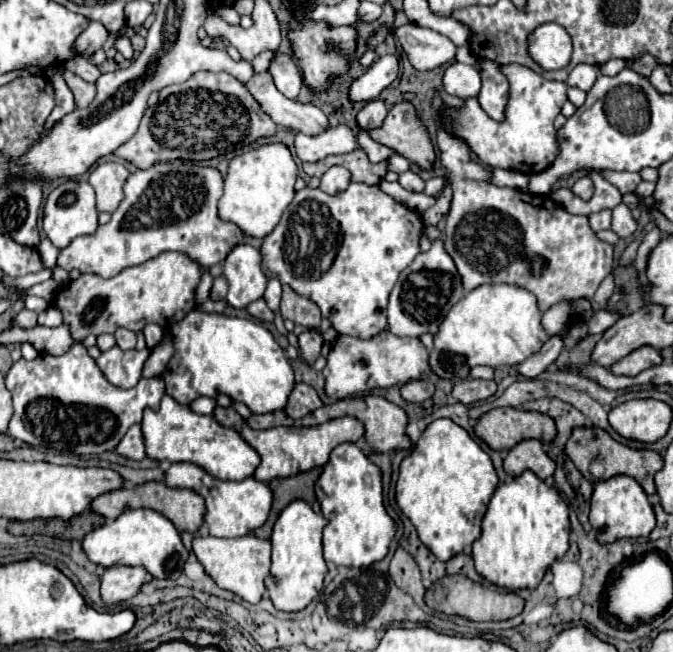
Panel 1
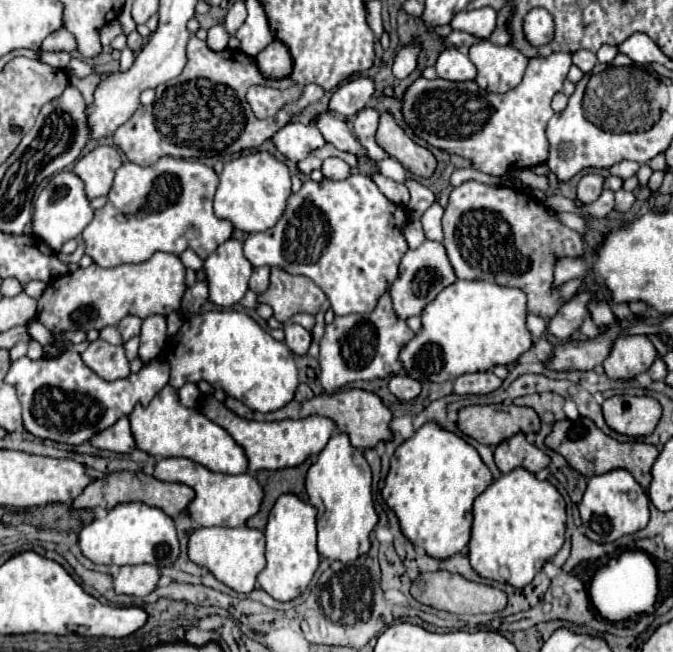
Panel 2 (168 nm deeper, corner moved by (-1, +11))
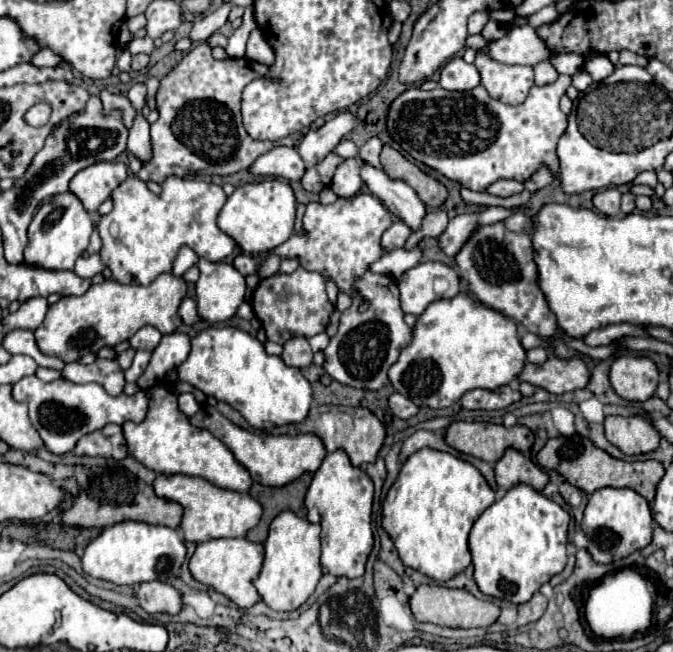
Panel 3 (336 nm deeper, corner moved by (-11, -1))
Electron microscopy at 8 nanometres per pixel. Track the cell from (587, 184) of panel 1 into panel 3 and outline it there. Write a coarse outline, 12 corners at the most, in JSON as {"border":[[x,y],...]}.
{"border":[[601,190],[593,196],[595,208],[605,216],[621,212],[621,192]]}

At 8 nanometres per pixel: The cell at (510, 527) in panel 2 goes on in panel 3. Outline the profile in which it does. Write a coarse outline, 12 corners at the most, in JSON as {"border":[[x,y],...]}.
{"border":[[517,484],[473,524],[473,578],[529,602],[567,562],[571,516]]}

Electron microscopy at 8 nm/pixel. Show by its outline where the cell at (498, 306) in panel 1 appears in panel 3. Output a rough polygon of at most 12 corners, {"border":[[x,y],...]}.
{"border":[[467,292],[431,302],[389,368],[417,406],[507,386],[517,324]]}

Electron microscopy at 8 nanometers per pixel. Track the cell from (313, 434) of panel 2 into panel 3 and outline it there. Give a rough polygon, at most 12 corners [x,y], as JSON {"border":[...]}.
{"border":[[213,406],[191,416],[249,470],[285,486],[315,472],[325,446],[315,434],[257,436]]}

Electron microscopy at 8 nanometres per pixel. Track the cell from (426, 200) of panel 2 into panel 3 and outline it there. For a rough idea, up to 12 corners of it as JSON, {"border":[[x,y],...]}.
{"border":[[443,210],[427,212],[421,230],[411,234],[405,250],[427,236],[439,238],[449,222]]}

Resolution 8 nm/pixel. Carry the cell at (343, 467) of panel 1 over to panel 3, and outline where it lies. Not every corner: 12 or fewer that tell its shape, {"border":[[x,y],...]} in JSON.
{"border":[[343,450],[305,494],[321,566],[359,578],[373,548],[373,482]]}

